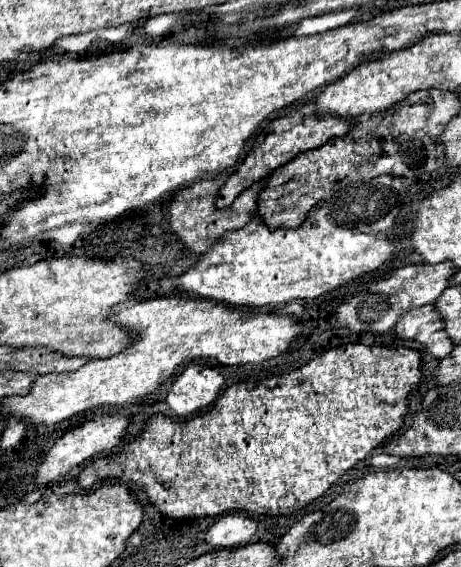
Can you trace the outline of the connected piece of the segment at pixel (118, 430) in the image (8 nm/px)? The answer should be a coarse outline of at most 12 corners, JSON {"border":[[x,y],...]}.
{"border":[[102,416],[66,432],[42,460],[48,484],[120,444],[128,416]]}

